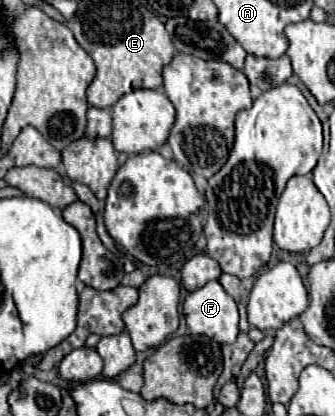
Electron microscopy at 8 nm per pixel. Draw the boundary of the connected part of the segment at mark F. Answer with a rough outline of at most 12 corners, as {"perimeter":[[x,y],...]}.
{"perimeter":[[218,281],[184,299],[190,331],[238,337],[238,307]]}

